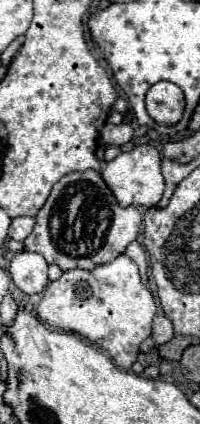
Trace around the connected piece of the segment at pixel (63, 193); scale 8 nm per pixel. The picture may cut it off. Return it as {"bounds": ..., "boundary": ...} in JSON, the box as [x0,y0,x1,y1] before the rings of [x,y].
{"bounds":[24,171,140,271],"boundary":[[[98,171],[68,173],[52,187],[50,197],[36,215],[34,231],[24,239],[24,247],[44,255],[48,263],[56,263],[62,271],[94,269],[124,253],[128,243],[138,237],[140,221],[136,207],[118,205]]]}

